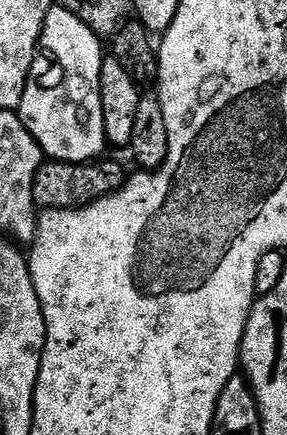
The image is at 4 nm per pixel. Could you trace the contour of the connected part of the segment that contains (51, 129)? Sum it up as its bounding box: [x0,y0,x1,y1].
[18,20,106,162]

